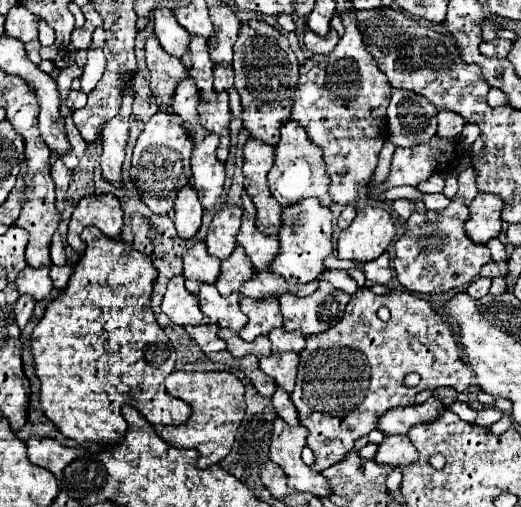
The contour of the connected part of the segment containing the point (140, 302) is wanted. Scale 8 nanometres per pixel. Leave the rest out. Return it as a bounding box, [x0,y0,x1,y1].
[32,226,190,444]

